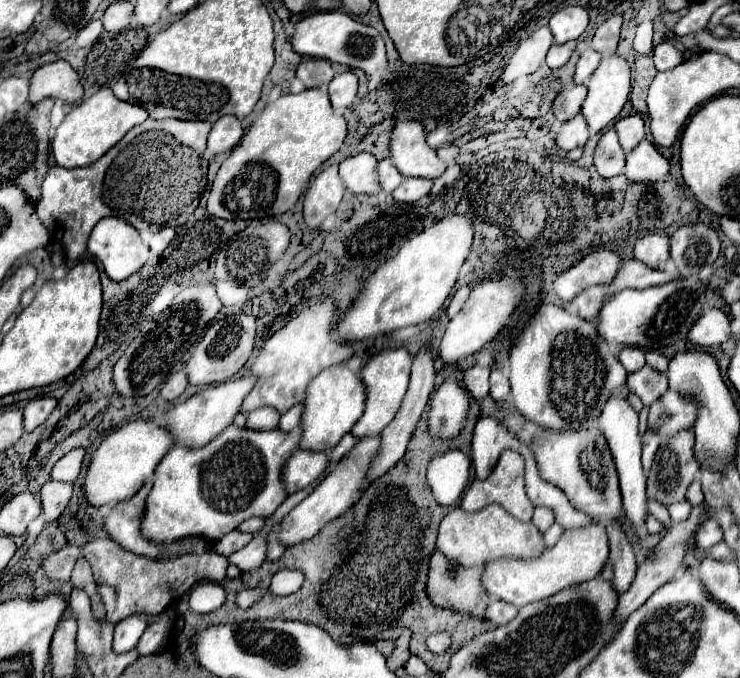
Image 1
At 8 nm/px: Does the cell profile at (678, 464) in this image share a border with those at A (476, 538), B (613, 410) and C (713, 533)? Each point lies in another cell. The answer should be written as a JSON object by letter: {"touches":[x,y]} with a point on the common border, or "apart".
{"A":"apart","B":{"touches":[645,486]},"C":"apart"}

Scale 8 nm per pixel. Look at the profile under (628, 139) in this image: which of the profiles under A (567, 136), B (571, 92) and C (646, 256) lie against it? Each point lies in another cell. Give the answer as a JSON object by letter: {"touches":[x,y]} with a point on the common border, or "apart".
{"A":"apart","B":"apart","C":"apart"}

